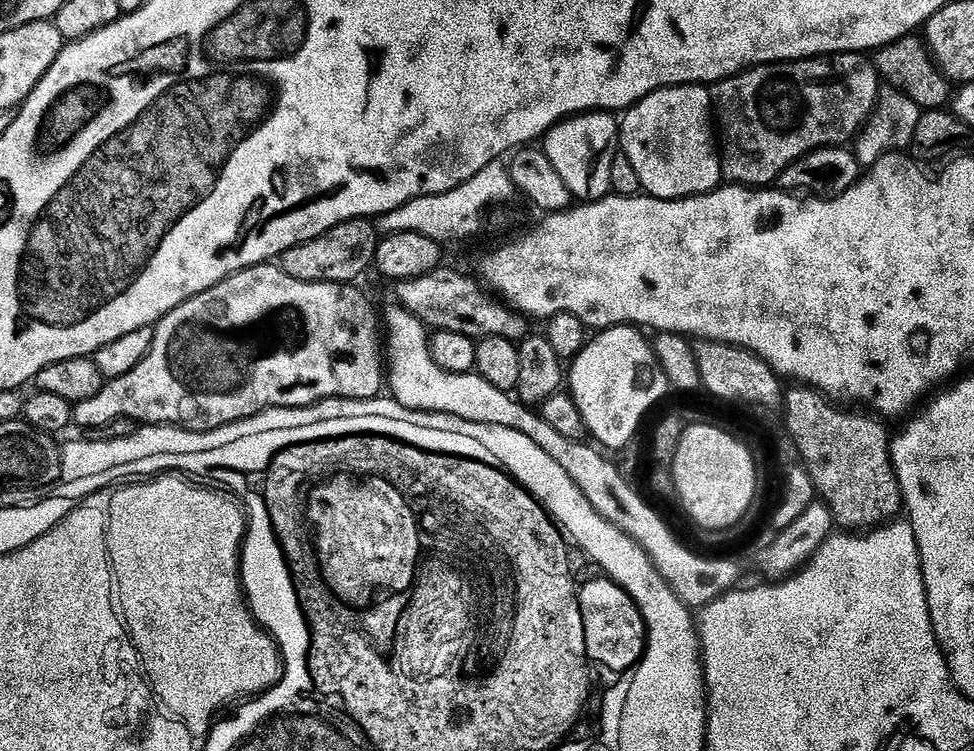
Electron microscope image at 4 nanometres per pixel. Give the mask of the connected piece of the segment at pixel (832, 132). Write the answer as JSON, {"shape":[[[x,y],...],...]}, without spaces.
{"shape":[[[838,52],[826,56],[814,56],[807,60],[762,64],[741,72],[739,76],[730,76],[726,80],[721,80],[719,84],[711,85],[710,91],[712,93],[714,120],[718,125],[718,148],[722,153],[720,166],[723,179],[732,186],[743,186],[759,190],[775,185],[779,181],[780,175],[794,162],[802,159],[803,156],[808,156],[811,152],[817,152],[819,148],[835,148],[855,141],[856,137],[860,135],[860,129],[867,124],[872,109],[876,107],[876,102],[879,100],[882,91],[882,81],[880,73],[876,70],[875,63],[867,55],[858,52]]]}

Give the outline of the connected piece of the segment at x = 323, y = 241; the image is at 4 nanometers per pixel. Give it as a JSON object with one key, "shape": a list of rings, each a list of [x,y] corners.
{"shape":[[[371,219],[348,220],[344,224],[331,228],[326,234],[314,238],[310,242],[302,242],[290,250],[286,250],[278,257],[278,266],[284,271],[285,277],[290,281],[297,280],[300,284],[352,284],[363,274],[367,268],[373,267],[376,258],[376,245],[378,243],[378,228]]]}

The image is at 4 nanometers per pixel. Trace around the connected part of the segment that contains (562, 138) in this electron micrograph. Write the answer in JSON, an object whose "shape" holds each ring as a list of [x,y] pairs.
{"shape":[[[606,111],[582,112],[561,120],[550,129],[542,140],[542,151],[550,158],[554,170],[562,174],[562,182],[580,202],[602,200],[609,195],[612,184],[611,164],[616,160],[612,147],[618,144],[618,120]]]}

